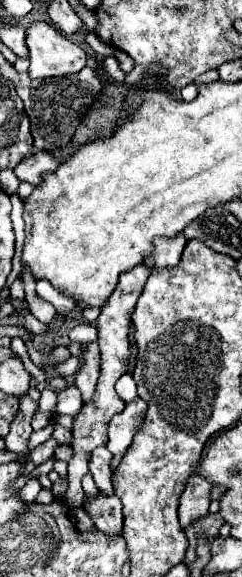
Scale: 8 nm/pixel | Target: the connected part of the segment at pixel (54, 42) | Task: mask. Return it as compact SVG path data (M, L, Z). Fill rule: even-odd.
M34 21L26 29L30 51L30 77L58 77L78 73L86 65L86 53L46 21Z

